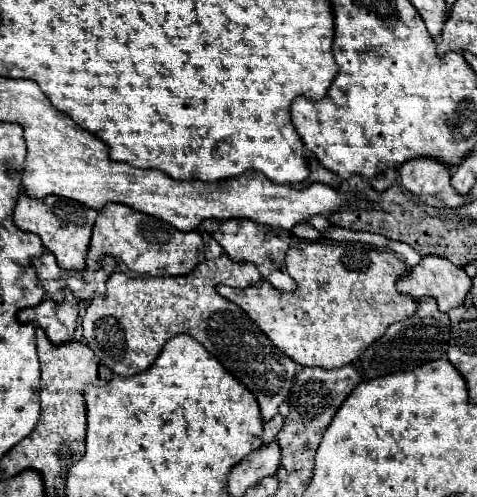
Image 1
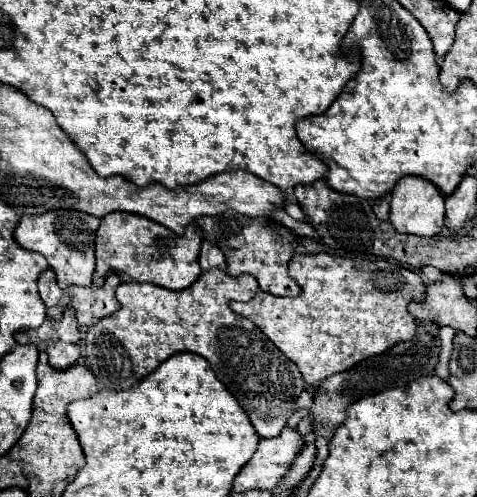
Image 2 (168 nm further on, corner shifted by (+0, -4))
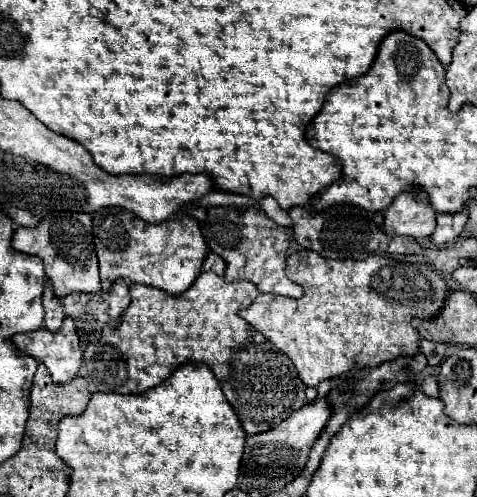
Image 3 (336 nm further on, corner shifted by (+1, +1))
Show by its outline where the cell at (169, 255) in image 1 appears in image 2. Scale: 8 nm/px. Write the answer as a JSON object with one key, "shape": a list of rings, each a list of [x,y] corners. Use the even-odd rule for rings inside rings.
{"shape":[[[125,211],[109,213],[101,219],[95,239],[95,275],[93,283],[103,285],[109,273],[125,273],[127,279],[155,283],[165,289],[185,289],[197,281],[201,275],[201,267],[197,265],[197,257],[201,251],[201,229],[199,225],[191,225],[191,233],[177,235],[171,229]]]}

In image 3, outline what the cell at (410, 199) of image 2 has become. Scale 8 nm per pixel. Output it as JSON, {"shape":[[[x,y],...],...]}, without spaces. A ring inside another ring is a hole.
{"shape":[[[420,190],[404,192],[386,208],[382,228],[388,236],[424,238],[436,228],[436,212]]]}

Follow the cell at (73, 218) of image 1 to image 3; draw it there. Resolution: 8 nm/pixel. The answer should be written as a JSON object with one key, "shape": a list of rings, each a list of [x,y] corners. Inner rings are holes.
{"shape":[[[78,214],[76,216],[48,216],[36,228],[18,228],[12,236],[12,248],[30,256],[38,256],[44,262],[46,278],[52,282],[54,296],[64,298],[72,292],[100,292],[100,276],[98,276],[98,258],[92,240],[92,216]]]}

